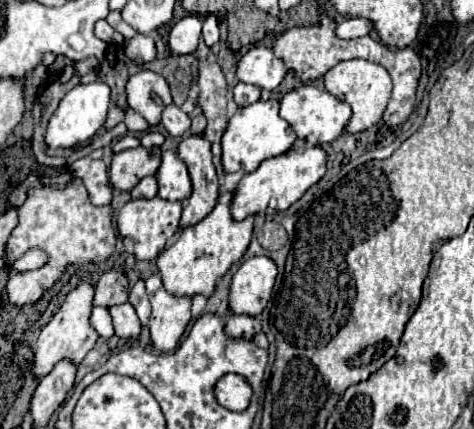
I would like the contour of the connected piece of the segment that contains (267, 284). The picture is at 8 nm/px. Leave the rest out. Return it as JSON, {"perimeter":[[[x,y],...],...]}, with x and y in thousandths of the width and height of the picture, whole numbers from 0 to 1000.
{"perimeter":[[[536,597],[506,615],[485,662],[485,723],[544,737],[574,690],[586,625],[565,597]]]}

